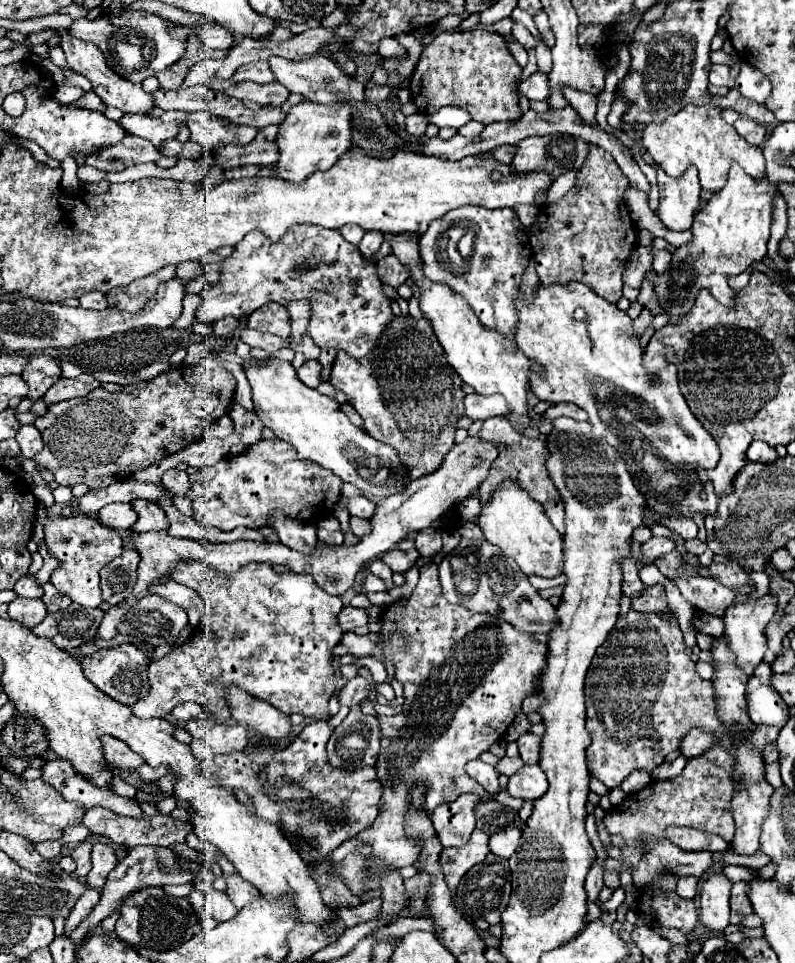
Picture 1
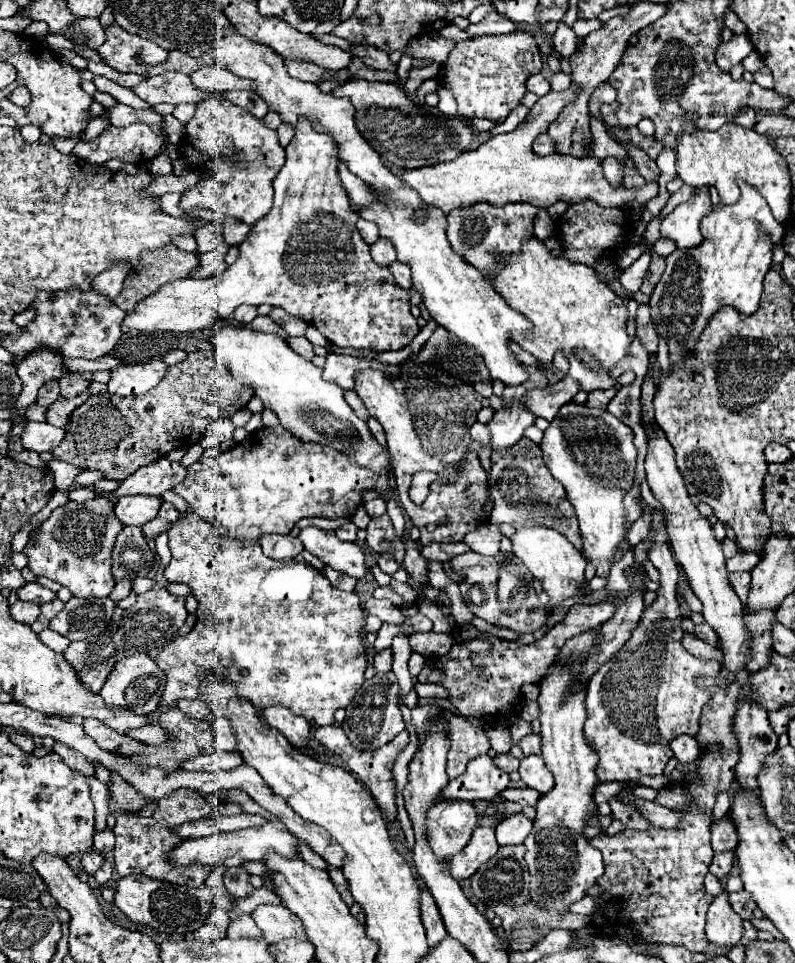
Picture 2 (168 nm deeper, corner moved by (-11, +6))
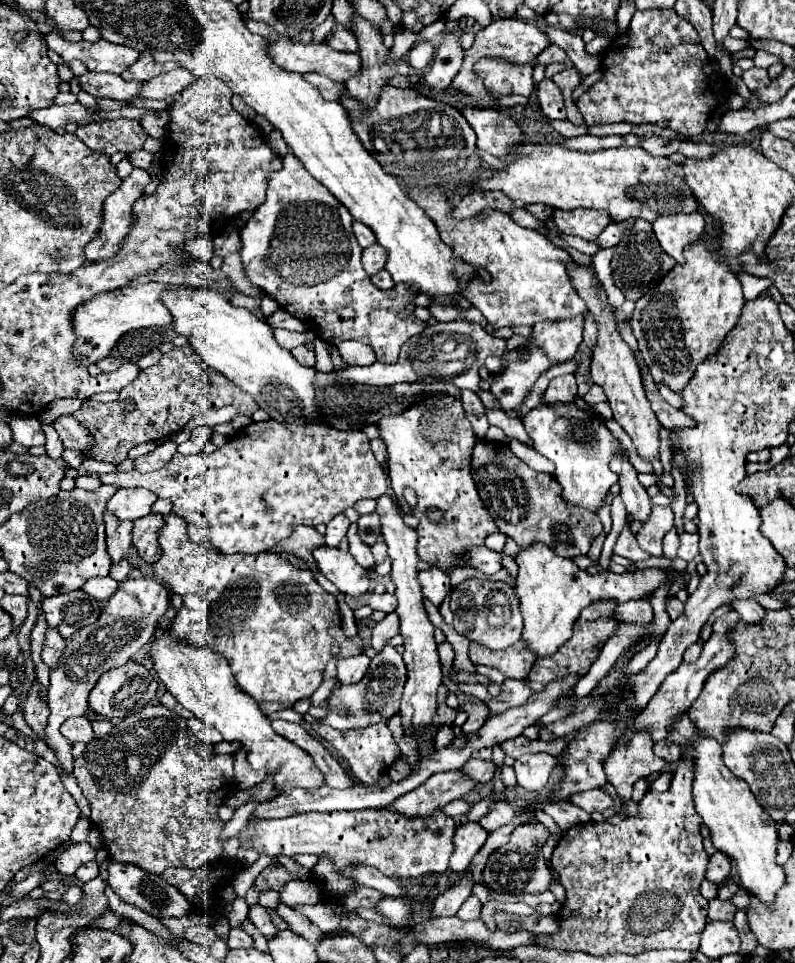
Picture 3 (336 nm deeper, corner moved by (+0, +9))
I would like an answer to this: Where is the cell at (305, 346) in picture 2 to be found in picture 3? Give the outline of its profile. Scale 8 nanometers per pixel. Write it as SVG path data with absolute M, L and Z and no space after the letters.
M298 346L298 348L294 348L292 350L292 356L300 362L300 364L304 364L304 366L314 366L314 352L312 350L308 350L306 346Z

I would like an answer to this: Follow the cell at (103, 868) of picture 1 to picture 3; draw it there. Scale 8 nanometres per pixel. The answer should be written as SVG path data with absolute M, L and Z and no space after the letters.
M92 860L92 862L84 864L84 866L80 866L80 868L76 870L76 878L78 878L80 882L94 880L96 876L98 876L98 864L96 864L96 860Z

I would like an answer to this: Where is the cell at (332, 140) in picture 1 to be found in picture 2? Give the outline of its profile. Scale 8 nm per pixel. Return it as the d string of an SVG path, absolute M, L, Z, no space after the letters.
M301 119L299 125L295 127L295 137L293 137L293 141L285 147L285 151L287 151L285 165L283 165L283 169L279 171L279 175L273 179L275 203L273 203L271 211L269 211L263 219L259 219L259 223L253 225L253 229L249 231L247 239L239 245L241 255L239 255L237 263L229 265L227 271L223 271L223 273L219 273L219 275L213 275L213 277L207 277L207 279L191 279L191 277L187 277L187 279L177 279L177 281L165 283L165 285L159 287L153 295L141 299L141 301L133 307L133 311L129 311L129 313L125 315L125 319L121 321L121 331L123 331L123 333L131 333L131 331L133 331L133 333L139 333L139 331L141 331L141 333L151 333L151 331L191 333L191 331L207 329L207 327L215 321L215 317L231 317L233 311L235 311L239 305L243 305L243 303L249 303L249 305L263 305L263 303L269 303L269 305L275 305L275 307L283 307L287 313L291 313L291 315L295 315L295 317L307 321L309 325L317 327L317 329L329 339L329 343L331 343L331 345L337 345L337 347L357 347L357 349L359 349L359 347L369 347L369 349L375 349L375 351L399 351L399 349L407 347L407 345L415 339L415 335L417 335L421 329L419 329L419 325L417 325L417 319L415 319L415 317L411 315L411 311L409 311L409 307L411 307L409 297L411 297L411 295L409 295L407 289L397 289L397 285L395 285L393 275L389 273L389 269L379 267L379 265L373 263L373 259L371 259L371 255L369 255L369 245L361 239L361 235L359 235L359 231L357 231L357 227L355 227L359 215L351 209L349 197L347 197L345 189L341 187L339 177L337 177L337 163L339 163L339 161L337 161L335 143L331 143L331 137L315 133L313 127L311 127L311 123L307 123L307 119Z

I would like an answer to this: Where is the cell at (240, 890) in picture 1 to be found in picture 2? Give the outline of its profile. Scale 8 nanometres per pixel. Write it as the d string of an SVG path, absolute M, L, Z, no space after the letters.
M259 905L253 911L253 919L269 943L279 943L287 937L307 939L303 923L299 923L299 917L295 917L287 907Z

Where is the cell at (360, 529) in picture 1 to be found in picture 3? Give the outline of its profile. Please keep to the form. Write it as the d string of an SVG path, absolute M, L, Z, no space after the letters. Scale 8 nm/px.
M376 512L360 516L360 520L358 520L358 536L368 546L376 544L378 536L380 536L380 518L376 516Z

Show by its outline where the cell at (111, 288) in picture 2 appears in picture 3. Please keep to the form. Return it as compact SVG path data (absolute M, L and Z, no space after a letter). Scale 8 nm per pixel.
M134 168L130 176L122 180L122 186L112 192L104 202L104 224L100 226L98 238L86 246L86 260L106 260L120 252L120 244L128 238L132 230L134 216L132 216L132 202L136 202L144 186L150 182L150 174L142 168Z

